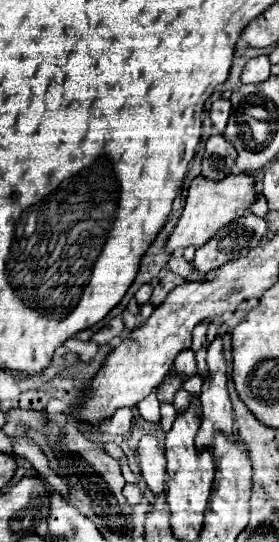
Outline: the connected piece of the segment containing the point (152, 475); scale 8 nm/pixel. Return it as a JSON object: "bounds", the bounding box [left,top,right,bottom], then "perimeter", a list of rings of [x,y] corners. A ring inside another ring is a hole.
{"bounds":[138,435,166,495],"perimeter":[[[144,435],[138,443],[138,465],[142,479],[154,495],[164,495],[164,473],[166,473],[166,457],[164,449],[152,435]]]}

